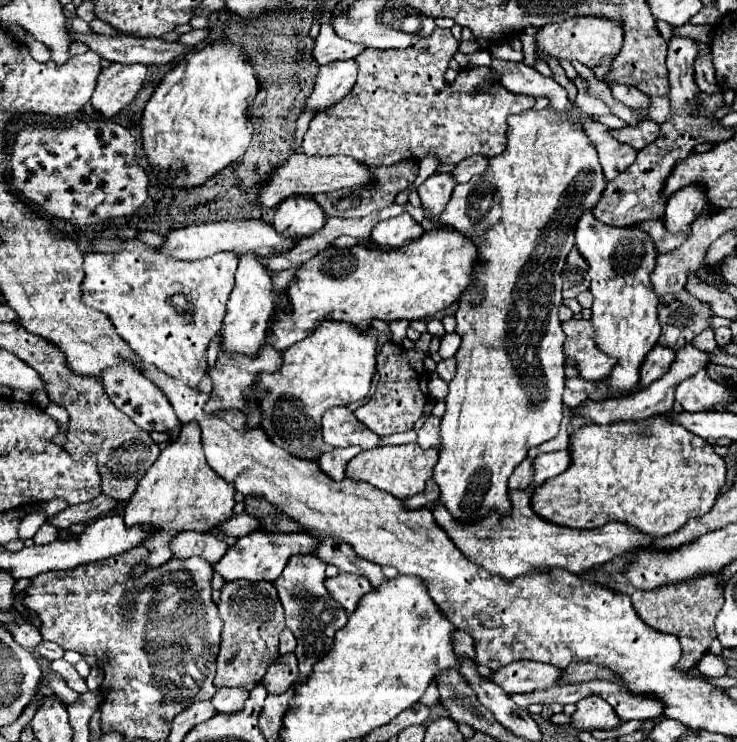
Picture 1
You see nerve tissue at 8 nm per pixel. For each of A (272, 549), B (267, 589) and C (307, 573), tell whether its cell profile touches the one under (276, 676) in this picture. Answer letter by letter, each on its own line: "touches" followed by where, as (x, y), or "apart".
A: apart
B: touches (268, 668)
C: touches (298, 666)

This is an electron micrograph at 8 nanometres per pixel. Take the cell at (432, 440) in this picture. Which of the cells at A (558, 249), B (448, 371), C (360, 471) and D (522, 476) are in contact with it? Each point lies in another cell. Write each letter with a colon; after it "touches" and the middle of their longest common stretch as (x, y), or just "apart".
A: touches (440, 435)
B: apart
C: touches (426, 449)
D: apart

